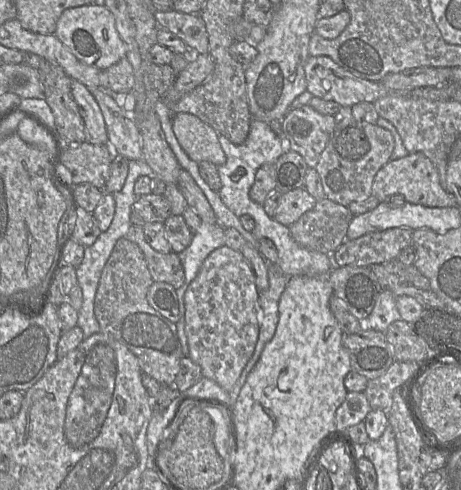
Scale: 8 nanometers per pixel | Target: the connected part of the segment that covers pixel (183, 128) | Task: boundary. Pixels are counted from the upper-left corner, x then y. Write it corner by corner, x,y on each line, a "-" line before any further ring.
183,112
175,113
173,131
181,147
192,160
208,161
216,166
226,162
219,134
197,116

